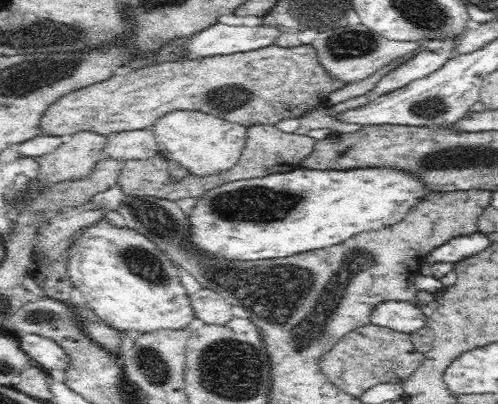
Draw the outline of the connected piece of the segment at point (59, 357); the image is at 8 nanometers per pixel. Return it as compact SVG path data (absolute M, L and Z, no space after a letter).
M33 335L26 338L18 337L18 346L32 360L42 364L44 369L62 369L68 362L66 353L54 341L43 336Z

